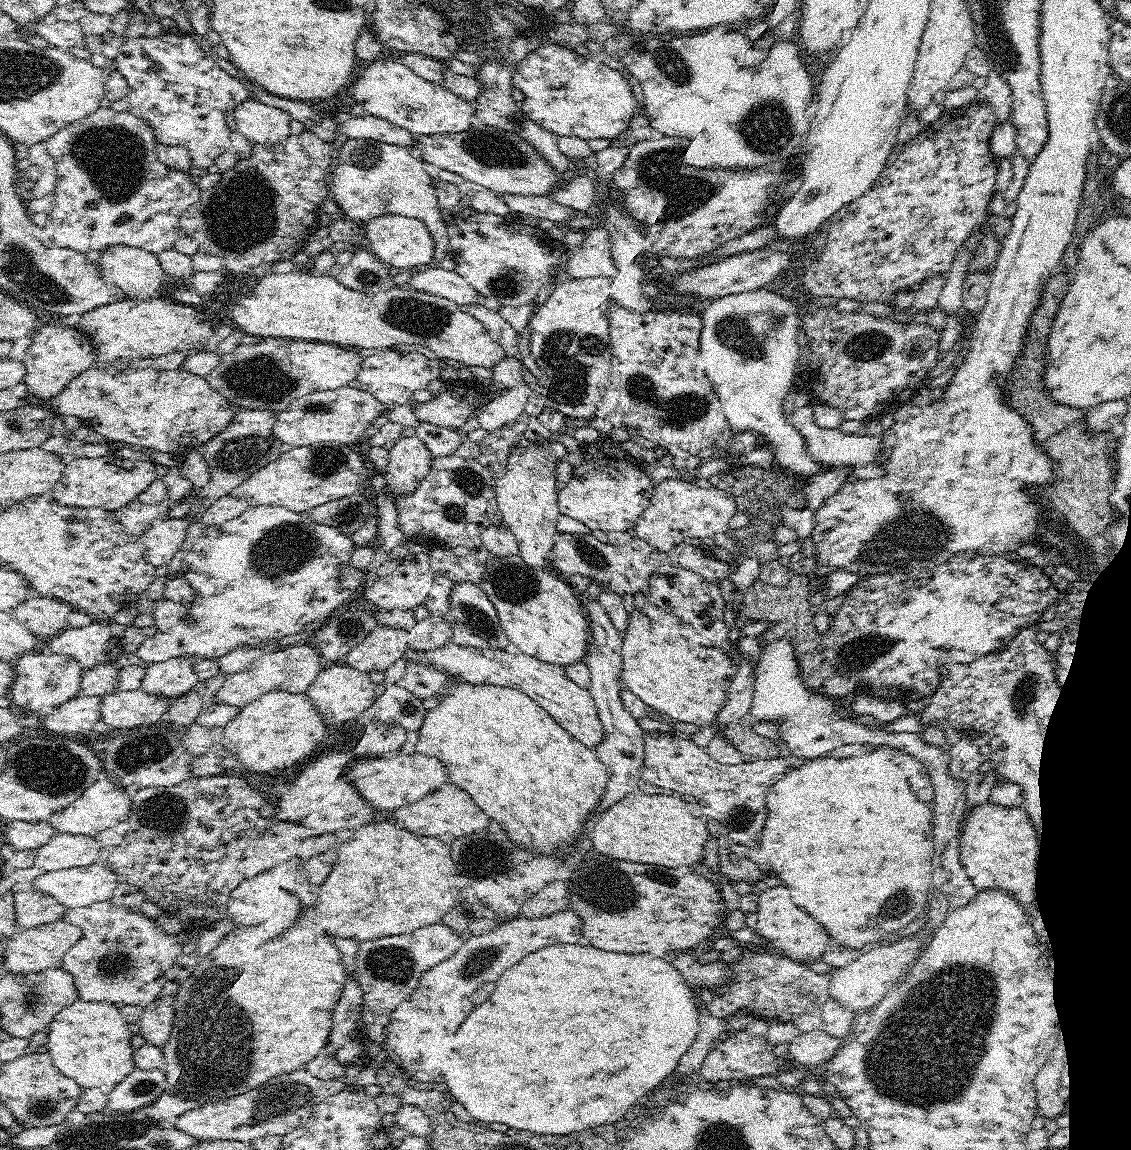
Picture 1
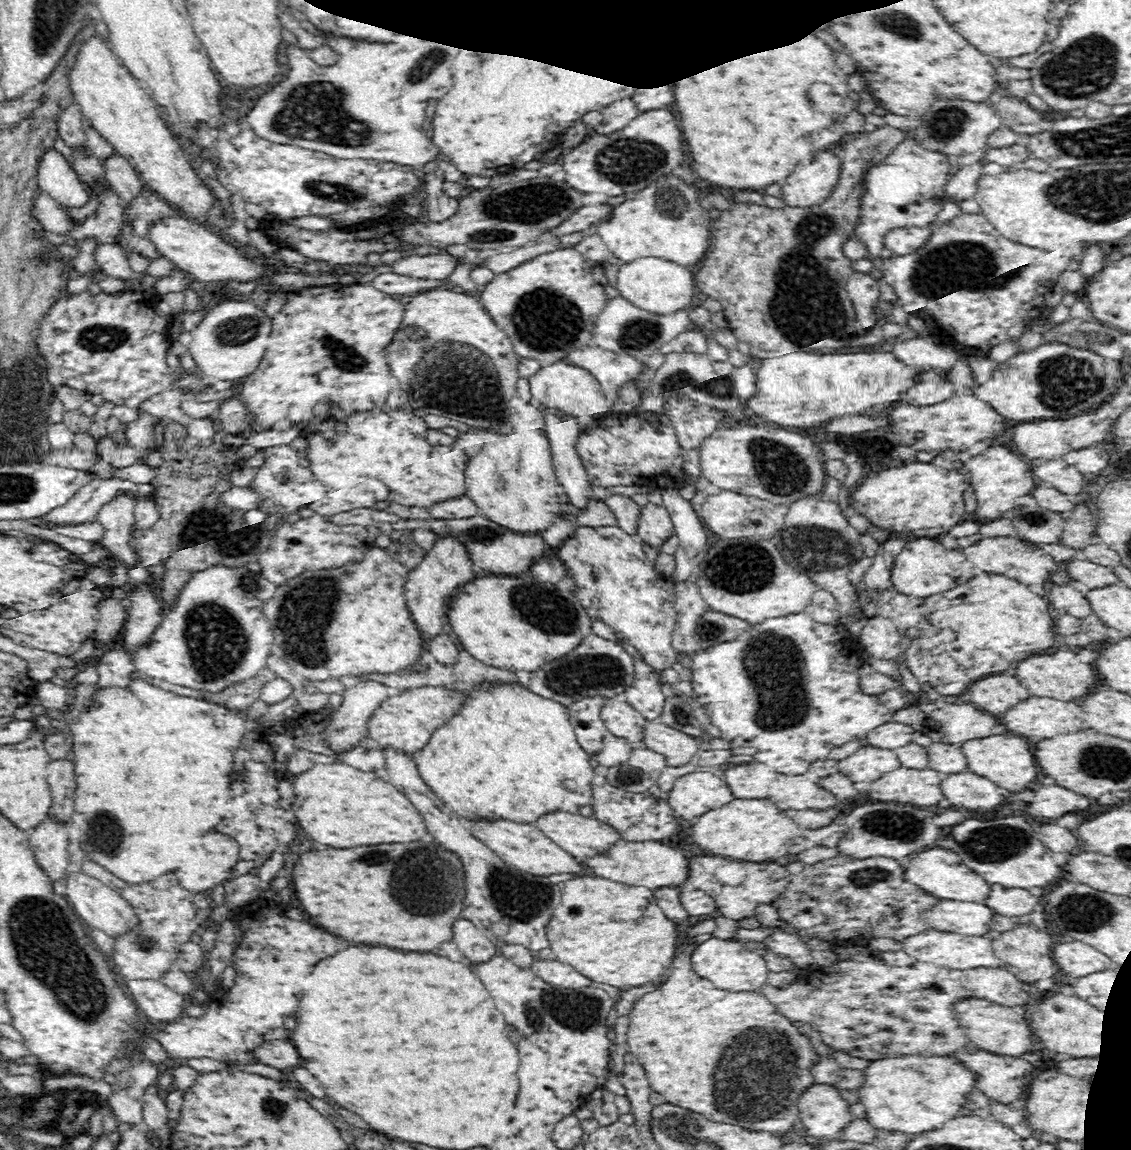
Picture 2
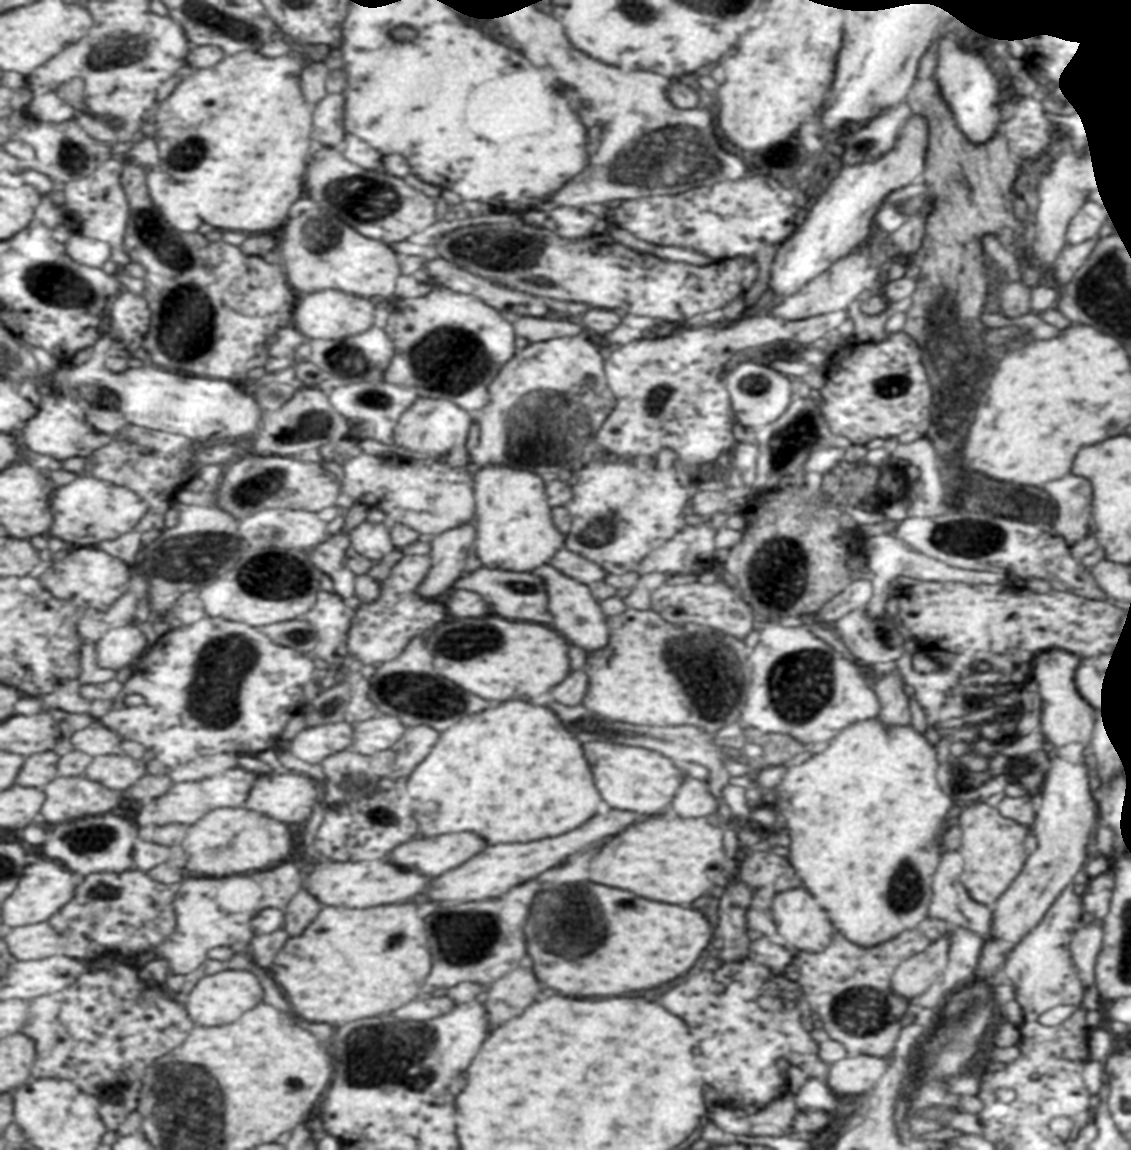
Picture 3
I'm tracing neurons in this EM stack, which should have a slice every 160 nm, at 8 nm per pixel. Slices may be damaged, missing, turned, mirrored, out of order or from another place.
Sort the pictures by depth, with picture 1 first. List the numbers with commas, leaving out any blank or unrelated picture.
1, 2, 3

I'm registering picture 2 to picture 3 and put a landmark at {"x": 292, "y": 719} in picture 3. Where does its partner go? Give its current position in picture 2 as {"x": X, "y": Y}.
{"x": 707, "y": 717}

